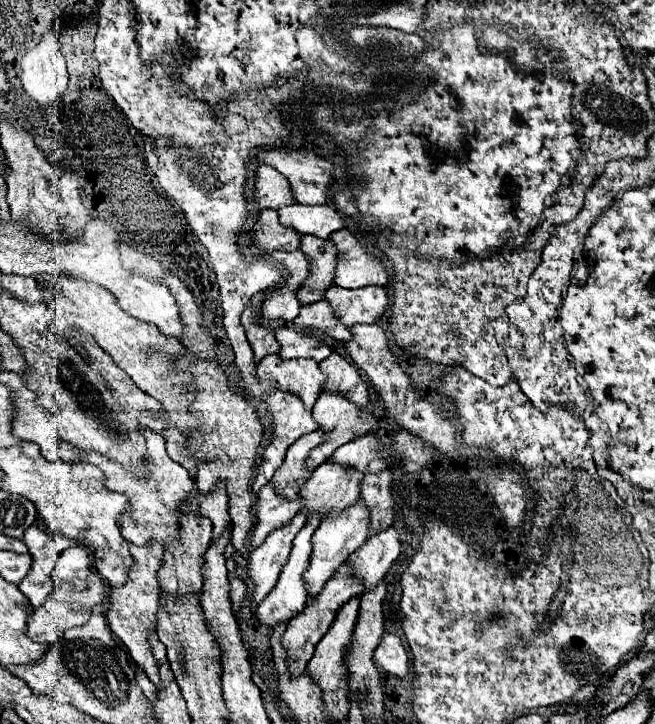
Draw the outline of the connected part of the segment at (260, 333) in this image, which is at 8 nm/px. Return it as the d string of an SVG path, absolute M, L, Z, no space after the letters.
M257 293L251 303L247 305L245 313L241 315L241 323L247 335L247 341L251 345L251 349L255 351L255 363L259 363L265 355L277 353L279 351L279 343L275 339L275 329L269 327L269 323L261 317L261 303L263 303L265 295Z

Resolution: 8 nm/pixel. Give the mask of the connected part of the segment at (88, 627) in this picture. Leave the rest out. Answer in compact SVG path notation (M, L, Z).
M91 613L89 621L83 627L71 627L65 631L67 639L77 639L77 637L89 637L89 639L99 639L105 645L115 645L111 629L107 625L107 619L103 613Z

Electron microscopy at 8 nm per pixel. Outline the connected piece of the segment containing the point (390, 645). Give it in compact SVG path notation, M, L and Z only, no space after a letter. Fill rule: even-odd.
M389 631L383 633L381 643L377 645L375 655L373 655L373 663L379 669L397 677L405 677L409 671L409 657L401 639Z

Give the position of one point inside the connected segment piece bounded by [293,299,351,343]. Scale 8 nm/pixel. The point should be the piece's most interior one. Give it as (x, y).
(319, 316)

